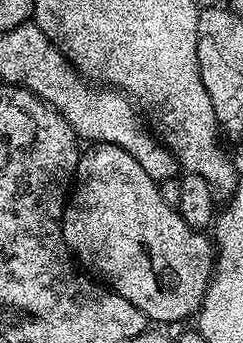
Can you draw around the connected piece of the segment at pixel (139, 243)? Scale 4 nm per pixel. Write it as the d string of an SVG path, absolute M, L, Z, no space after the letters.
M95 143L80 152L73 188L63 211L63 242L76 262L84 261L96 278L113 287L121 299L129 299L137 311L147 316L148 322L194 318L203 306L207 284L215 271L216 246L206 232L189 227L189 223L177 215L139 217L138 207L131 205L131 169L133 165L127 152L116 145Z

